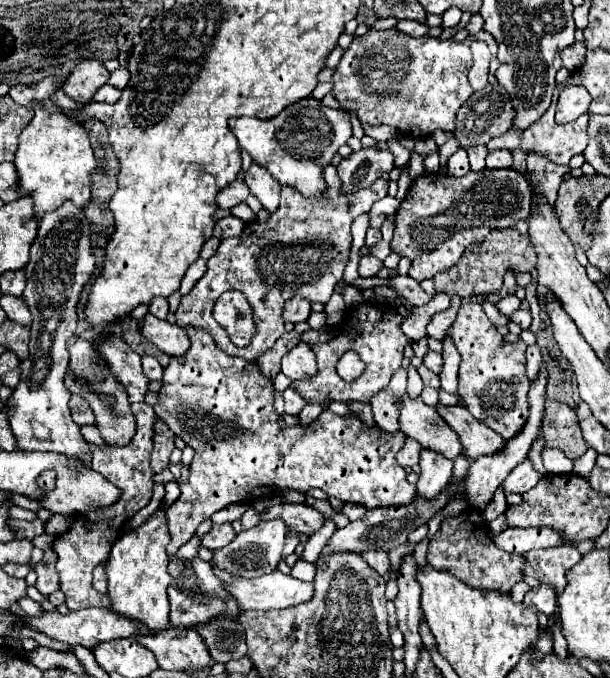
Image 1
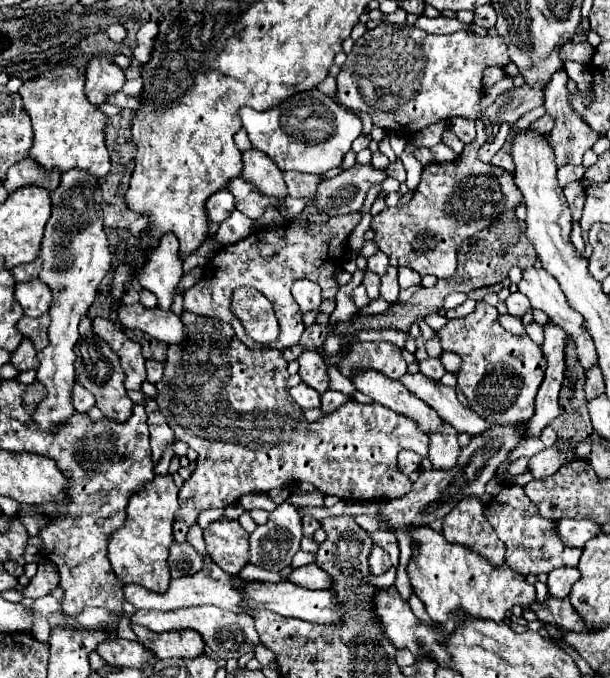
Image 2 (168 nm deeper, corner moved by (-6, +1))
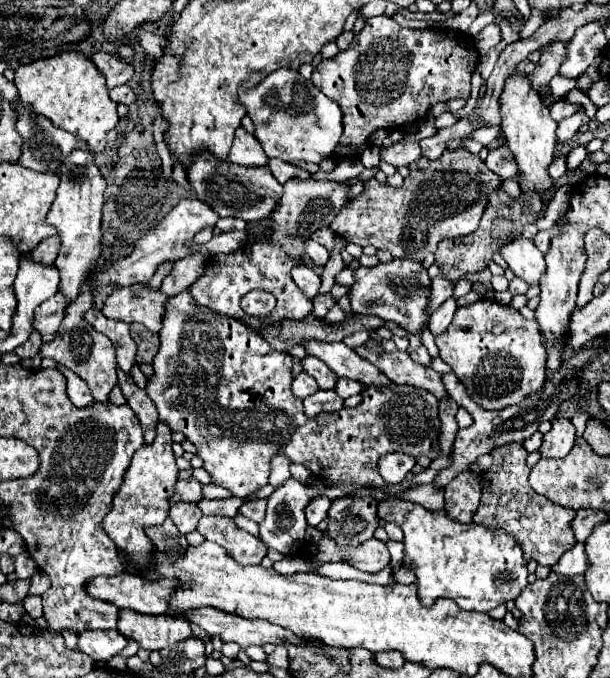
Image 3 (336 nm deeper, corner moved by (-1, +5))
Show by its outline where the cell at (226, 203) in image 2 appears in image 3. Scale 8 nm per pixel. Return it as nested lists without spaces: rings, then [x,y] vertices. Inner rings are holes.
[[[183,198],[177,206],[173,206],[173,210],[151,230],[147,230],[139,242],[135,244],[135,250],[117,260],[113,266],[105,268],[105,270],[97,270],[93,274],[93,280],[91,282],[97,282],[97,284],[119,284],[119,286],[131,286],[131,284],[147,284],[151,280],[151,276],[157,272],[159,264],[163,262],[177,262],[185,256],[191,254],[191,248],[185,248],[185,242],[193,240],[193,236],[203,230],[203,228],[209,228],[209,226],[215,226],[219,220],[217,212],[205,204],[203,200],[199,198]]]

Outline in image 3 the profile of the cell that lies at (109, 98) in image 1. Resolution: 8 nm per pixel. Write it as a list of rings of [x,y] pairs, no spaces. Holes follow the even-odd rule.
[[[117,86],[117,88],[113,88],[111,92],[109,92],[109,98],[113,98],[115,102],[123,102],[125,106],[131,106],[135,100],[137,100],[137,94],[133,92],[133,88],[131,86]]]

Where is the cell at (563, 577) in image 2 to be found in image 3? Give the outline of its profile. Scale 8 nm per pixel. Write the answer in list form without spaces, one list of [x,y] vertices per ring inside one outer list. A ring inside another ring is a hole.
[[[577,542],[569,552],[561,556],[561,560],[551,570],[561,576],[577,576],[577,574],[583,574],[587,568],[589,568],[589,562],[585,556],[585,548],[581,542]]]

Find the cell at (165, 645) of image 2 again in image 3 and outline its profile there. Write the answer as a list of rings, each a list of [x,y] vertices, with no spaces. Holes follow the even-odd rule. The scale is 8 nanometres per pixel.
[[[121,610],[117,630],[125,638],[133,638],[145,650],[161,650],[179,644],[193,636],[191,624],[185,618],[171,618],[167,614],[149,616],[133,610]]]

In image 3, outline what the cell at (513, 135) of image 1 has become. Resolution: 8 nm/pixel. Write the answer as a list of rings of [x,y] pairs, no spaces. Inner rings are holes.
[[[559,100],[559,102],[555,102],[555,104],[549,108],[549,112],[551,112],[551,118],[553,118],[555,122],[559,122],[559,120],[571,116],[577,108],[579,108],[577,104],[571,104],[571,102],[567,102],[567,100]]]

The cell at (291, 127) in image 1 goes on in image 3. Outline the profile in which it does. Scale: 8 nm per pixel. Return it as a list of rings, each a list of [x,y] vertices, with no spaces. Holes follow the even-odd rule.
[[[279,68],[271,72],[261,86],[253,88],[253,92],[241,92],[239,102],[245,106],[247,116],[253,120],[253,136],[261,142],[269,158],[321,164],[335,152],[343,134],[341,108],[325,98],[325,94],[317,90],[311,80],[305,80],[291,68]]]

